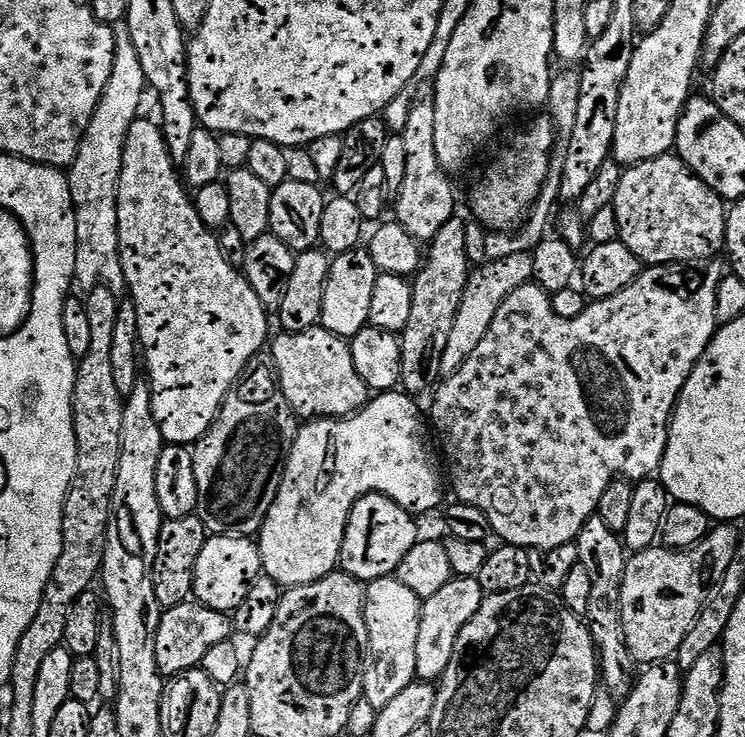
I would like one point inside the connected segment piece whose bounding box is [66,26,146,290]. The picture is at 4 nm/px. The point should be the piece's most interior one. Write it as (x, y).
(95, 178)

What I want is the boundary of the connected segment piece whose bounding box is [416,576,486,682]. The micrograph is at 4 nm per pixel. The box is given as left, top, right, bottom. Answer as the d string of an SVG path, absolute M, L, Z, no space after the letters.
M456 576L446 582L438 594L423 601L420 620L420 645L416 651L416 680L436 682L439 676L457 659L458 636L470 621L480 614L486 593L475 576Z

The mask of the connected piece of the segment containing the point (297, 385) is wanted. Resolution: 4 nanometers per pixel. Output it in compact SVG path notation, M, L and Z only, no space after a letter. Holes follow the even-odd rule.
M323 326L304 332L282 332L279 335L270 346L274 360L272 364L277 373L278 386L299 419L306 422L314 419L343 419L360 412L368 404L370 389L354 366L351 343L347 339L340 338ZM308 358L310 366L324 364L324 370L350 370L352 376L308 376Z

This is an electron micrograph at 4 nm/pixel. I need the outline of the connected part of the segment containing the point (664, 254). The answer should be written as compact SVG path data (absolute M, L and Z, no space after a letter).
M675 154L667 156L659 156L654 160L647 160L642 164L635 164L629 167L627 171L620 177L617 186L616 200L614 203L618 216L618 230L620 231L619 241L626 245L634 255L640 260L644 266L696 266L699 260L708 260L711 256L716 256L725 251L725 236L727 234L727 218L725 201L720 199L718 193L710 186L706 186L706 182L702 182L697 176L690 171L687 166L681 162L680 157Z

